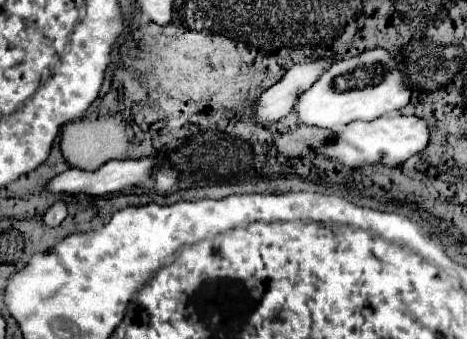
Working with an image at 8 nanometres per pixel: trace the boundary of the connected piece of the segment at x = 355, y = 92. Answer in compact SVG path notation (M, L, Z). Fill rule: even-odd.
M383 49L365 51L353 59L333 63L299 99L293 111L301 125L337 131L351 121L373 121L385 113L403 109L411 99L411 89L401 81L397 61Z

